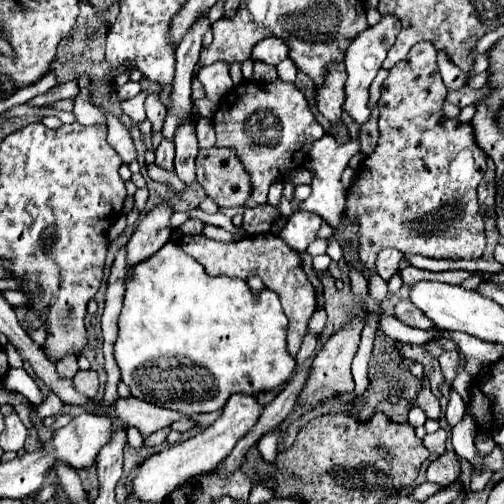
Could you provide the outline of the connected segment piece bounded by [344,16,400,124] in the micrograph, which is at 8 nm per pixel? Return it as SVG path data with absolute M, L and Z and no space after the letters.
M382 16L382 20L376 26L366 28L366 32L360 32L348 46L346 54L344 54L344 66L346 66L346 102L344 102L344 110L358 122L364 124L370 118L370 110L368 110L368 88L374 80L374 76L378 74L390 46L394 44L396 36L400 32L400 20L396 16Z

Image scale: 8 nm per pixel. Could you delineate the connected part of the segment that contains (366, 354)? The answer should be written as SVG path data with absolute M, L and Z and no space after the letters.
M368 312L368 318L366 318L366 326L364 326L364 332L362 332L362 342L360 342L360 348L352 360L352 376L354 376L354 382L356 382L356 396L362 398L370 380L368 380L368 360L370 360L370 354L372 354L372 344L374 344L374 336L376 336L376 328L378 328L378 316L374 312Z

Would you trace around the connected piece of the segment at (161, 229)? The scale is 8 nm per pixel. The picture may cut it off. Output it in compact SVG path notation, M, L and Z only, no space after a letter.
M162 204L156 206L136 228L136 232L132 234L128 246L126 246L126 278L124 282L130 280L130 272L134 270L136 264L140 264L142 260L148 260L150 256L154 256L170 238L172 228L170 228L170 216L172 216L172 208Z

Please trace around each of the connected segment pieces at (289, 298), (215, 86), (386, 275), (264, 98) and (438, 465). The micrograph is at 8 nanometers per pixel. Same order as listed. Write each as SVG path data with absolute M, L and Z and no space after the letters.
M268 232L268 234L254 234L254 236L246 236L240 242L220 242L208 236L180 236L176 240L176 244L194 260L198 260L204 270L210 276L236 276L246 280L248 276L260 276L264 286L274 290L280 296L284 314L290 322L288 326L288 352L292 356L298 354L300 344L302 344L302 336L308 330L308 322L312 318L312 314L316 312L316 290L310 284L304 268L302 268L302 258L298 252L294 252L282 238L278 238L276 234Z
M210 64L206 68L200 68L198 80L206 90L206 98L212 102L220 102L234 88L234 82L228 74L228 64Z
M394 248L382 250L382 252L378 254L378 260L376 260L376 270L378 270L378 274L380 274L384 280L390 280L392 274L398 272L398 264L400 264L402 258L404 258L404 254L398 252L398 250L394 250Z
M248 80L240 82L228 94L228 98L222 100L212 118L212 124L218 136L216 144L234 148L250 172L254 184L254 194L246 202L250 208L266 204L268 186L274 180L286 178L290 170L300 168L306 160L310 144L324 136L324 128L316 120L304 94L294 84L282 80L268 84Z
M454 450L444 452L442 456L434 458L426 470L426 480L432 484L440 484L442 488L458 480L460 476L460 460Z

